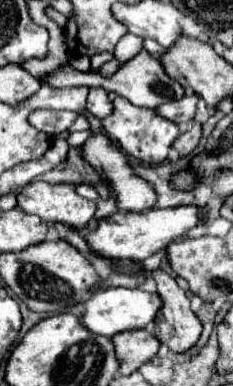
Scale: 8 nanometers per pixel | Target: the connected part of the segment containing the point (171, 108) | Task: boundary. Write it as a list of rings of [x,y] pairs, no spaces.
[[[188,93],[180,101],[172,101],[172,103],[166,103],[166,105],[158,105],[156,107],[156,113],[160,117],[166,117],[168,121],[174,121],[176,125],[182,125],[184,127],[190,121],[194,121],[196,103],[198,103],[198,97],[194,93]]]

